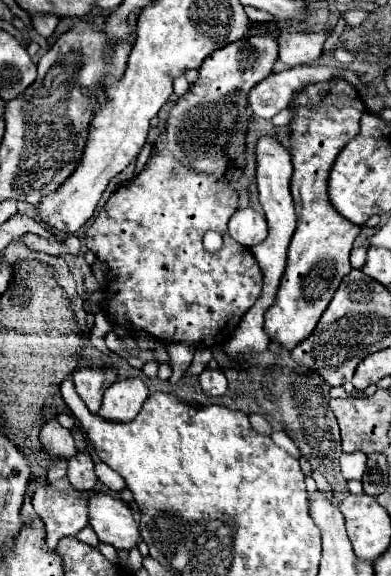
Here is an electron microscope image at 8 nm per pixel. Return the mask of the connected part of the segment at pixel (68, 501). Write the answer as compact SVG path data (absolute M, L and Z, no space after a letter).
M41 484L37 486L33 496L33 508L45 524L47 550L55 550L61 538L73 536L89 524L87 492L83 490L75 490L73 494L61 494L49 484Z

